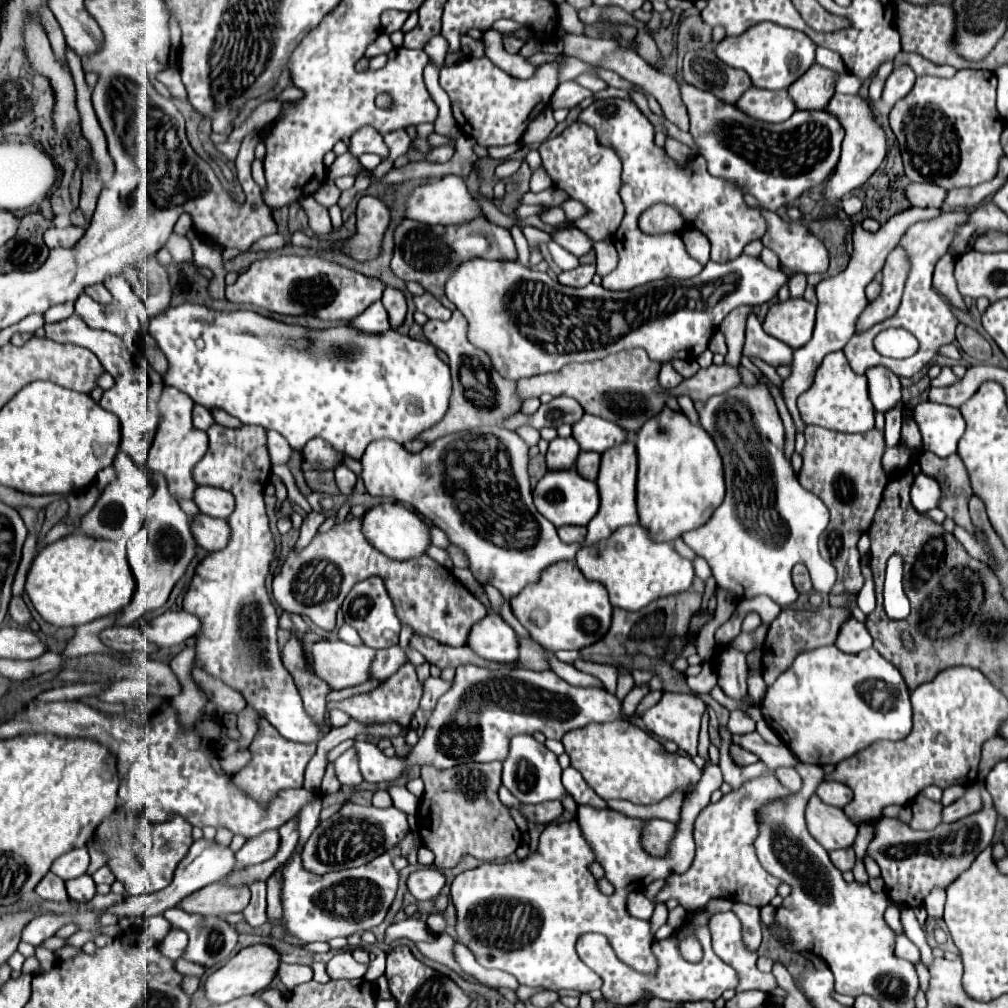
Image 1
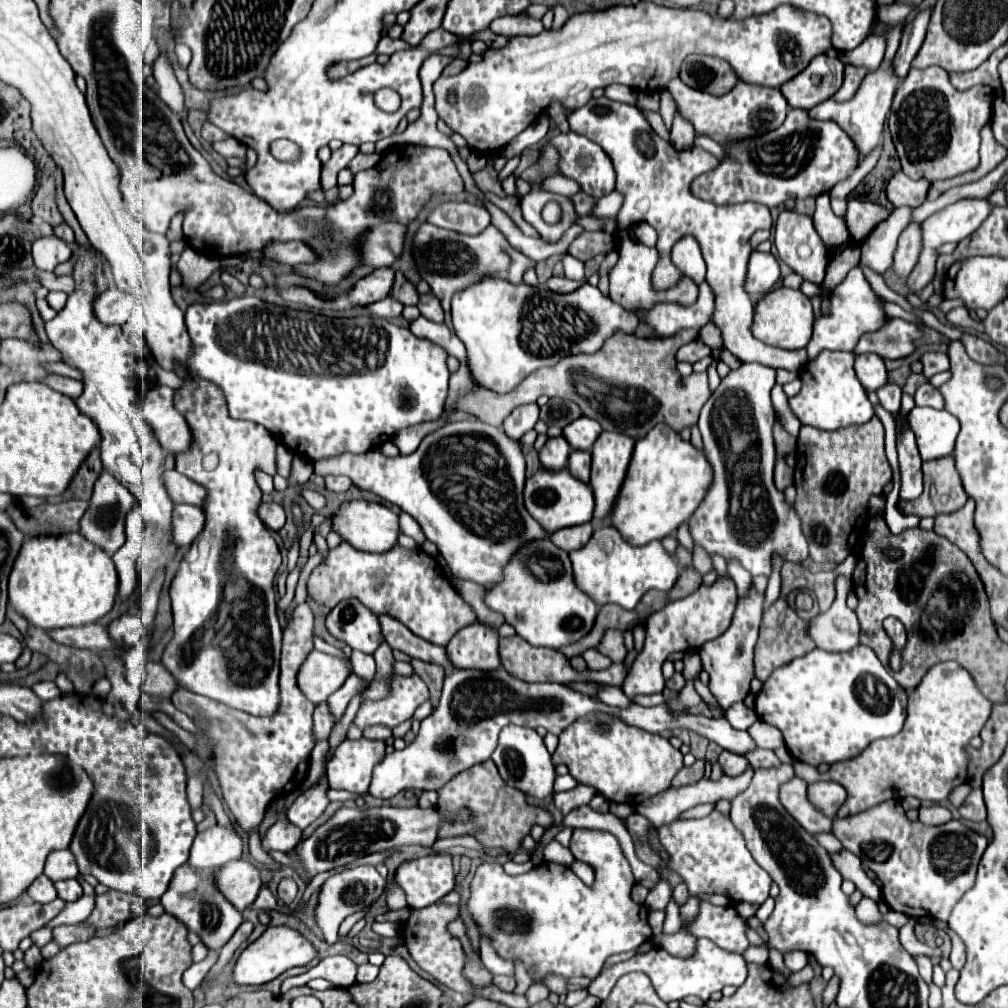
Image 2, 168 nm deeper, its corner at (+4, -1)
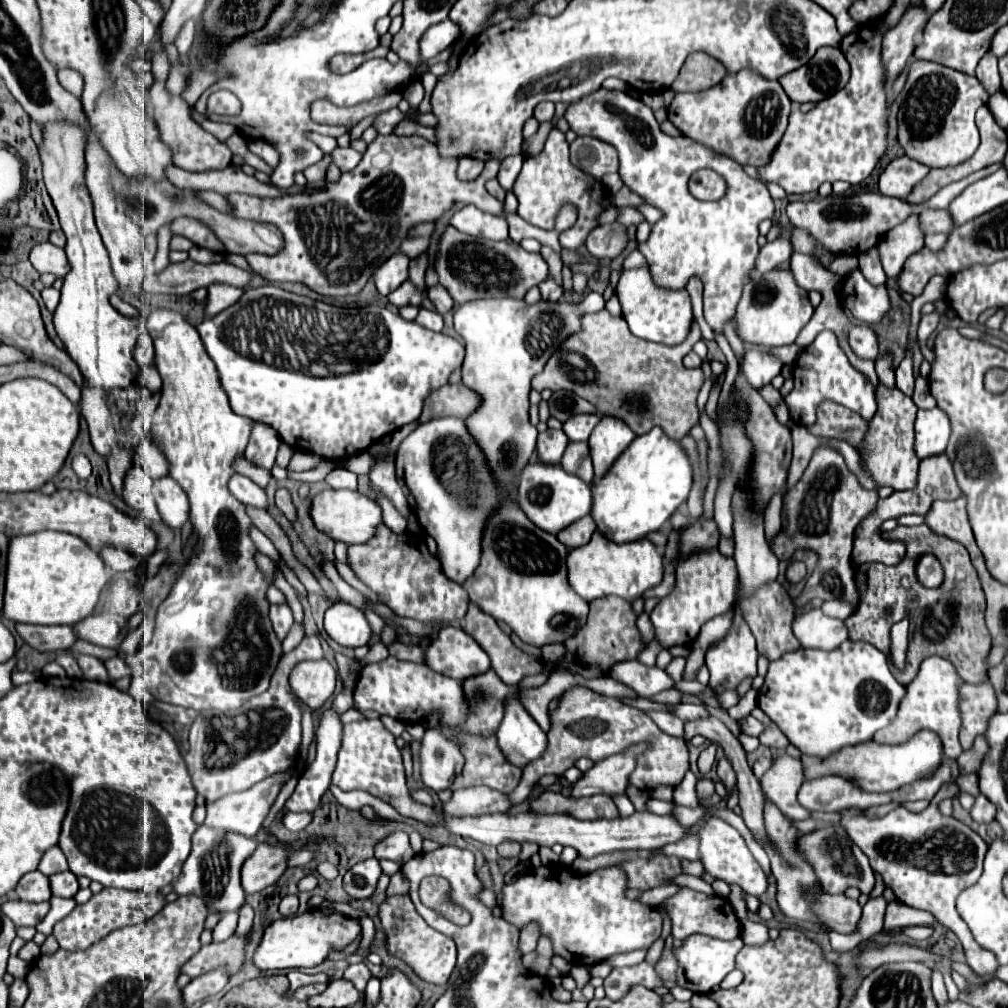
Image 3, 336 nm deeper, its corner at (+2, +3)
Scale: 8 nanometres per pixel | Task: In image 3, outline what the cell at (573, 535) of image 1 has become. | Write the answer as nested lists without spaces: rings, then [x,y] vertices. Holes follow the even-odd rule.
[[[583,516],[581,520],[573,522],[565,530],[561,530],[557,534],[557,540],[563,542],[567,548],[579,548],[579,546],[583,546],[583,544],[587,544],[591,540],[593,532],[595,532],[593,518],[591,516]]]

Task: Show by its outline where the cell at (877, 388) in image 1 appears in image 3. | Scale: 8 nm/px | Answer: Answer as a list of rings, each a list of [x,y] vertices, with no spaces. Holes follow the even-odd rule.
[[[859,324],[851,326],[851,330],[849,330],[849,346],[861,358],[877,360],[877,356],[879,356],[877,336],[875,336],[871,326],[859,326]]]

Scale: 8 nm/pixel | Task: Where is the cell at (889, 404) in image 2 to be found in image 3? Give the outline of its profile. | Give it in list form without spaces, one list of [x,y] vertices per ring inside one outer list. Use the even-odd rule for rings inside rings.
[[[887,352],[887,354],[883,354],[883,356],[879,356],[877,360],[875,360],[875,370],[877,370],[877,376],[879,376],[879,380],[885,384],[885,386],[889,386],[889,388],[893,388],[895,386],[895,374],[893,374],[893,354],[891,352]]]

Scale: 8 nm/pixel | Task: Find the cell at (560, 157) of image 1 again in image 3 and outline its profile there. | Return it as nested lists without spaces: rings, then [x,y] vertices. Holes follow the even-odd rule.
[[[579,136],[571,144],[571,162],[583,172],[595,176],[597,180],[601,180],[601,176],[607,172],[619,170],[617,150],[611,144],[593,136]]]

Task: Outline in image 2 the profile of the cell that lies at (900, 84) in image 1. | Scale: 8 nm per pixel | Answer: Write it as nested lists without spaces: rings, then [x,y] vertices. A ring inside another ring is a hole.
[[[917,12],[917,18],[905,26],[903,30],[903,38],[901,38],[901,46],[893,58],[893,74],[897,74],[897,78],[905,78],[911,62],[915,58],[915,54],[919,52],[923,40],[925,40],[925,30],[927,30],[927,22],[929,22],[931,12]]]

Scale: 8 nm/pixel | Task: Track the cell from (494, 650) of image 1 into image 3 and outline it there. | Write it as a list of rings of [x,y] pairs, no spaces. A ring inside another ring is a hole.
[[[445,626],[425,648],[425,664],[439,674],[463,680],[491,668],[485,650],[461,628]]]

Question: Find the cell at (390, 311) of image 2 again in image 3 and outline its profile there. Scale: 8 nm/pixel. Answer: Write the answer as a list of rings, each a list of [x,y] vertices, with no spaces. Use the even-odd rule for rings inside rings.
[[[403,282],[397,290],[393,290],[389,294],[389,300],[395,304],[395,306],[405,306],[405,304],[413,304],[413,306],[421,306],[423,298],[427,296],[425,290],[419,290],[413,282]]]

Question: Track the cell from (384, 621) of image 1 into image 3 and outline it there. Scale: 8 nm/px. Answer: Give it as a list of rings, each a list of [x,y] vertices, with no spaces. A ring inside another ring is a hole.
[[[337,602],[325,612],[325,632],[337,644],[357,648],[369,644],[371,626],[359,608],[347,602]]]

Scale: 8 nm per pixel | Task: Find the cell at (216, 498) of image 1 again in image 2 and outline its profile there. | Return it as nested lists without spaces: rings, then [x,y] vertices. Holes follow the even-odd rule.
[[[165,470],[163,482],[175,504],[195,504],[203,508],[203,504],[207,502],[207,490],[191,482],[187,476],[179,474],[177,470]]]

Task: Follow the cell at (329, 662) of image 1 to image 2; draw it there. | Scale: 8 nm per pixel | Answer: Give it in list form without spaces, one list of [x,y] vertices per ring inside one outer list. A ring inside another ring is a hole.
[[[313,650],[303,662],[297,674],[297,682],[299,682],[299,688],[305,690],[305,696],[313,704],[319,704],[327,700],[329,694],[339,690],[349,674],[351,674],[349,660]]]

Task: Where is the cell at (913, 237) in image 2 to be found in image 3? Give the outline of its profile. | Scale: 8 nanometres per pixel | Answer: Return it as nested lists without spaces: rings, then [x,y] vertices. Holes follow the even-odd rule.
[[[923,210],[921,212],[921,228],[925,234],[929,234],[929,232],[949,234],[953,230],[951,214],[947,214],[947,210]]]

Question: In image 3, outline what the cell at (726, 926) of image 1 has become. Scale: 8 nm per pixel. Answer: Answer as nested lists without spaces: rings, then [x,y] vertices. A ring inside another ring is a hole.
[[[679,888],[677,894],[671,898],[665,898],[661,906],[665,914],[671,920],[671,936],[675,940],[685,940],[691,934],[705,934],[711,938],[739,938],[741,934],[741,924],[729,904],[729,900],[721,896],[707,896],[701,892],[695,892],[691,888]]]

